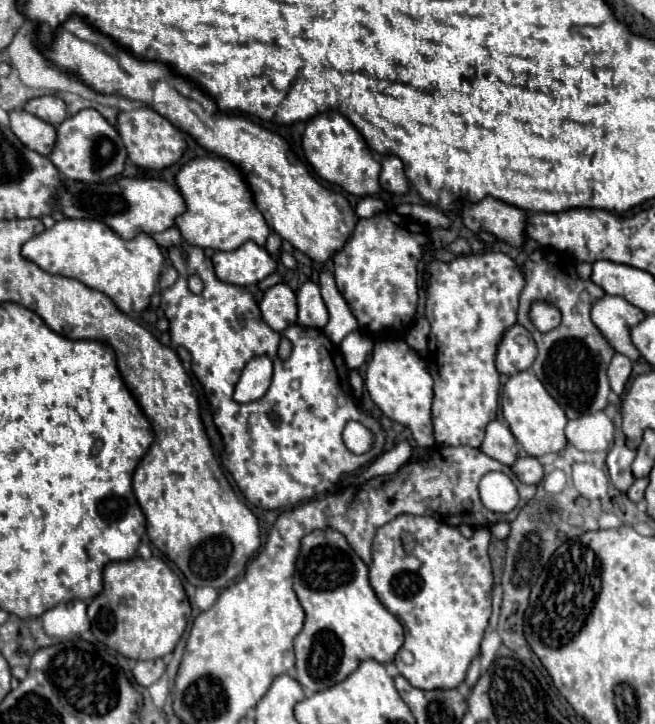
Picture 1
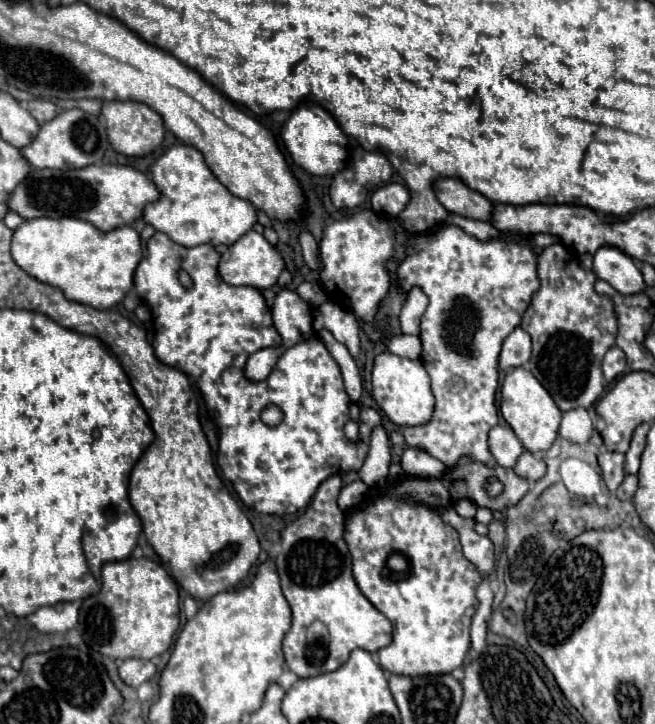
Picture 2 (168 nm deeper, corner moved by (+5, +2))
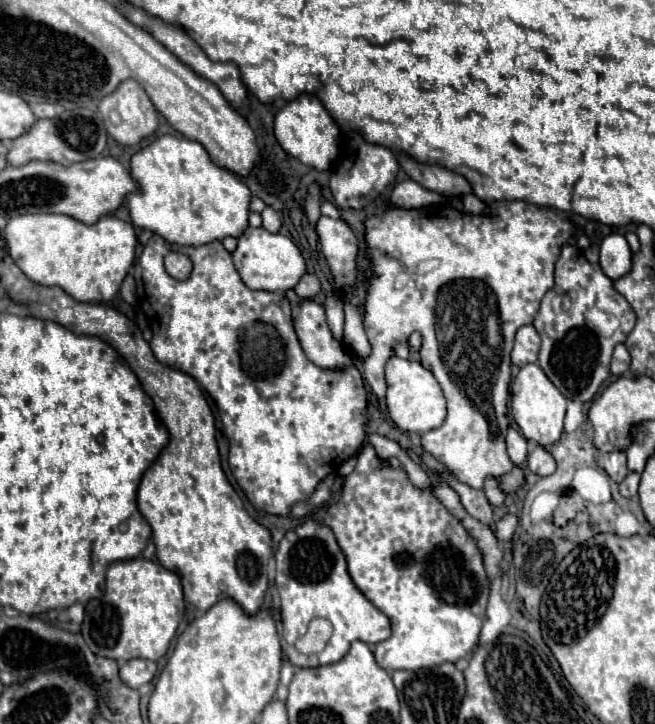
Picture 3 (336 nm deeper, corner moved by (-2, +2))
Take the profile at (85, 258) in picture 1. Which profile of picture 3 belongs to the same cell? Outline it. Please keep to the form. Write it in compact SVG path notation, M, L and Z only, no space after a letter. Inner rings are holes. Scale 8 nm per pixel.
M24 214L14 216L8 220L8 224L2 228L2 234L6 238L8 256L16 262L16 266L36 284L42 286L58 286L68 296L72 296L78 302L108 302L116 296L120 290L120 284L124 276L128 274L130 266L134 264L134 252L136 252L136 232L134 226L118 220L116 216L100 216L96 224L78 224L76 220L70 220L70 216L58 216L58 214Z

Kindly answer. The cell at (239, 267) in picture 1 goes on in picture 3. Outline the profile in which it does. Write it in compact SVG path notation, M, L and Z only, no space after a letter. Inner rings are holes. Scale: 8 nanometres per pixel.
M246 228L246 232L238 238L238 248L234 250L232 256L242 282L250 290L286 292L292 290L306 274L306 262L298 246L288 236L272 234L266 228Z

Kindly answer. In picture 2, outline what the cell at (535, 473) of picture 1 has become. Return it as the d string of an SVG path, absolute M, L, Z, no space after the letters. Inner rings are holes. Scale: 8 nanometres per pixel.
M525 450L519 456L519 460L517 460L517 464L515 464L513 470L515 470L517 476L521 476L521 478L525 478L529 482L535 482L535 480L539 480L545 474L545 462L539 460L535 454L531 454L531 452Z

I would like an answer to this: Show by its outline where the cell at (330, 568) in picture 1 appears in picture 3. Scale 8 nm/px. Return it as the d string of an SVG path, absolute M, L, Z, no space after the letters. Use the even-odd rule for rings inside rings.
M306 520L300 526L286 532L280 540L276 558L276 588L280 594L280 610L282 610L282 640L284 652L288 660L298 668L316 668L324 664L338 662L350 648L354 640L362 640L366 644L378 644L390 636L388 618L358 592L354 582L350 580L346 558L338 548L334 534L324 524L314 520ZM322 616L328 618L334 626L332 638L326 648L318 654L300 654L294 648L294 642L306 634L306 626L312 618Z

